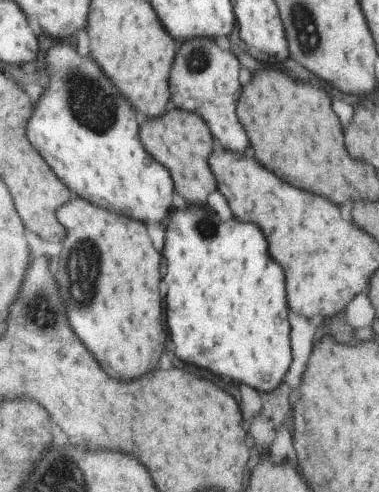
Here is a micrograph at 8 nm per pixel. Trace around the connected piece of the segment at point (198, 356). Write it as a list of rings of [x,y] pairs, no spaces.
[[[192,205],[188,211],[176,211],[168,225],[170,239],[164,251],[170,263],[166,277],[170,285],[168,321],[176,353],[218,377],[252,385],[258,391],[276,391],[294,363],[286,269],[272,259],[268,239],[258,225],[240,223],[238,219],[222,221],[220,215],[210,213],[214,211]]]

